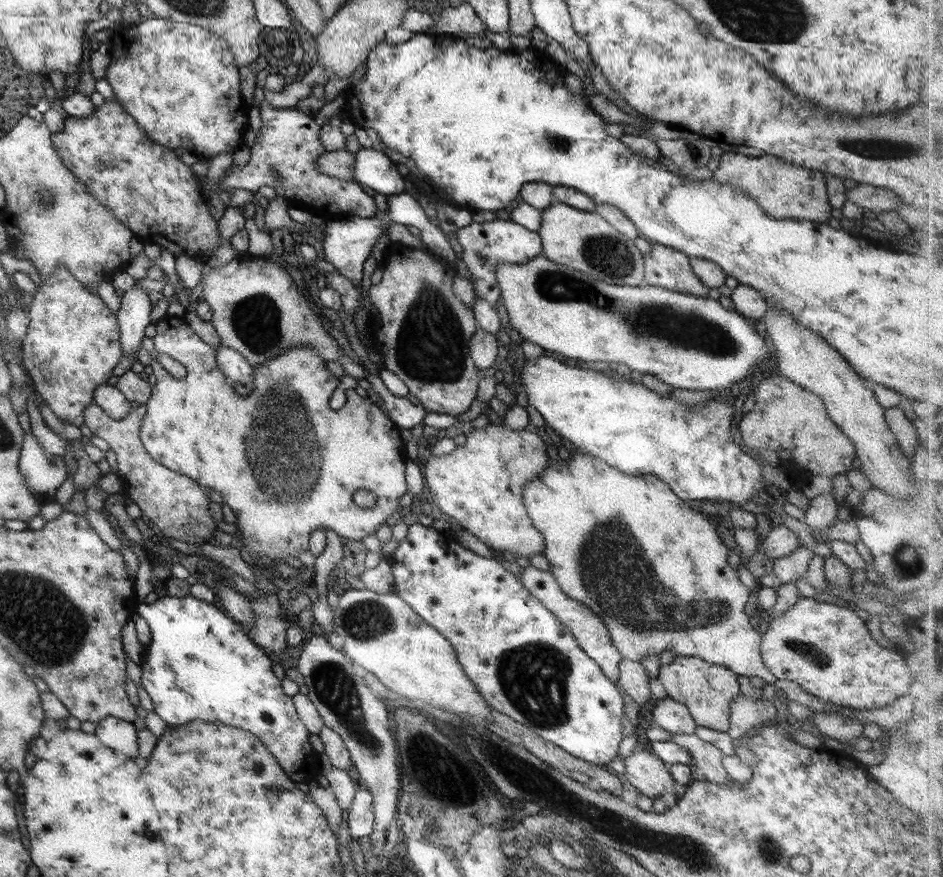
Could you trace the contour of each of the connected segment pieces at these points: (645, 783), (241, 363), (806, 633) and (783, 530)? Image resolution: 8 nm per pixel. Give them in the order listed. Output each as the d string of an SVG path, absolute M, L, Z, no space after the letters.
M636 746L620 765L625 772L622 779L630 782L644 796L655 798L665 792L674 792L675 780L669 767L652 751Z
M221 344L216 349L216 362L230 383L240 382L248 388L254 386L253 367L236 350Z
M810 597L800 599L792 608L788 608L788 612L780 616L774 614L761 639L762 661L772 675L780 680L798 683L808 693L827 704L862 712L874 712L876 709L891 705L898 697L914 692L915 680L902 654L888 651L876 643L866 627L866 621L848 607L817 602Z
M771 525L762 537L764 555L772 560L788 557L801 547L797 534L786 525Z

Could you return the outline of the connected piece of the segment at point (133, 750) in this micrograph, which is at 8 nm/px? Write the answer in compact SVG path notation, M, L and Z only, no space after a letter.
M107 716L97 722L95 736L115 753L122 753L134 759L139 755L137 734L138 730L134 723L120 720L115 716Z

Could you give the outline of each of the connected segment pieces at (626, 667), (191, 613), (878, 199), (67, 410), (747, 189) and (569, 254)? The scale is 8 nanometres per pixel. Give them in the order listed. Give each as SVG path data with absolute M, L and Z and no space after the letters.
M623 659L616 683L623 694L632 698L640 708L650 701L650 676L645 666L634 660Z
M166 594L152 604L139 602L135 612L146 620L151 632L150 644L140 664L141 684L152 700L153 711L166 724L179 727L192 720L224 723L256 735L295 783L306 783L319 772L319 753L308 741L308 729L300 720L292 697L284 693L267 652L256 645L240 624L215 604L202 602L191 594L186 598Z
M859 183L852 189L847 189L847 199L856 203L862 210L868 208L868 210L877 213L880 211L896 211L896 208L902 204L900 197L894 191L864 183Z
M66 267L56 268L48 279L42 281L36 289L36 295L27 305L26 312L31 318L31 324L22 342L23 365L27 368L37 394L60 419L76 427L85 425L83 415L86 406L93 403L94 391L106 384L122 357L117 315L98 294L77 281Z
M726 149L712 179L720 184L734 184L745 194L752 196L767 216L774 219L806 220L822 224L829 222L831 218L833 208L830 208L824 173L790 164L771 154L749 157L735 149Z
M554 203L543 211L538 235L542 239L542 255L556 264L574 268L606 284L642 286L644 257L634 241L620 234L602 216L582 212L567 204Z

